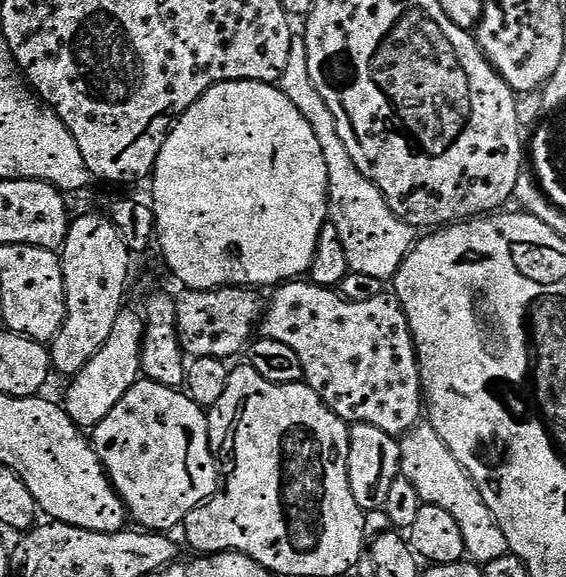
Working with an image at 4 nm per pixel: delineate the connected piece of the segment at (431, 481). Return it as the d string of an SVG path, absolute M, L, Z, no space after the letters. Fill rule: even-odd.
M421 423L409 433L403 434L400 441L400 471L403 477L410 479L410 483L414 483L418 495L426 505L443 507L450 511L450 515L454 515L454 519L458 519L469 558L489 561L510 551L506 535L494 519L490 507L486 507L478 487L472 482L462 463L454 459L446 443L442 443L438 431L434 431L431 424Z

